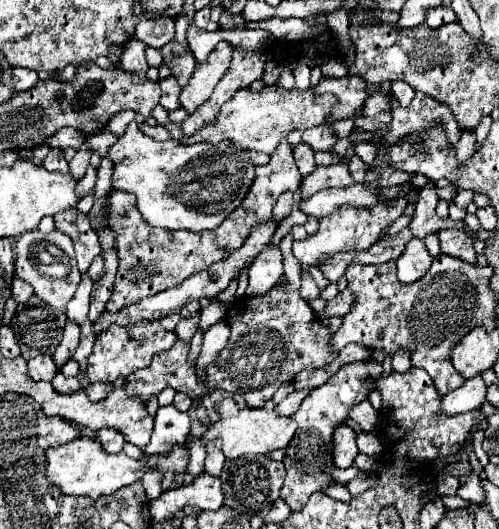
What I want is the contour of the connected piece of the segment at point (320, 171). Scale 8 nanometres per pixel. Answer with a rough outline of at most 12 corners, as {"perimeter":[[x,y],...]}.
{"perimeter":[[346,162],[318,166],[304,178],[302,200],[354,180]]}

